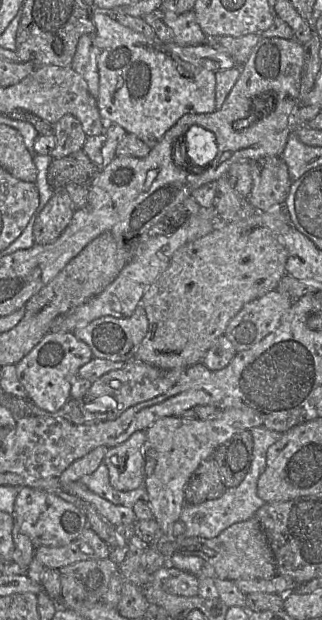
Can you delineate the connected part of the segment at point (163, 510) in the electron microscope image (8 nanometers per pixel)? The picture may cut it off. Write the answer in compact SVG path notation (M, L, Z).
M229 408L229 409L222 410L220 415L217 418L212 419L212 420L201 420L199 418L196 418L193 414L193 409L192 409L192 410L189 410L189 411L186 412L186 417L180 416L180 417L162 418L162 419L157 420L153 425L151 425L149 428L146 429L146 431L145 431L146 441L145 441L145 444L143 446L143 456L144 456L144 459L145 459L145 456L154 457L156 459L156 466L155 466L155 469L154 469L152 474L146 475L145 474L145 463L144 463L144 484L143 484L143 486L145 487L145 490L146 490L146 501L149 503L149 505L151 507L151 510L152 510L152 513L153 513L153 518L156 520L156 522L160 526L160 528L161 528L164 536L167 538L167 540L175 540L176 539L176 537L174 537L172 535L172 527L173 527L173 524L177 520L180 519L182 508L183 508L184 504L186 503L185 502L185 486L186 486L187 482L189 481L193 472L197 469L197 467L201 464L202 461L211 457L212 452L214 451L214 449L218 445L224 443L229 438L231 438L234 434L236 434L240 431L249 430L251 428L258 427L258 426L262 426L262 420L252 410L250 410L250 409Z

